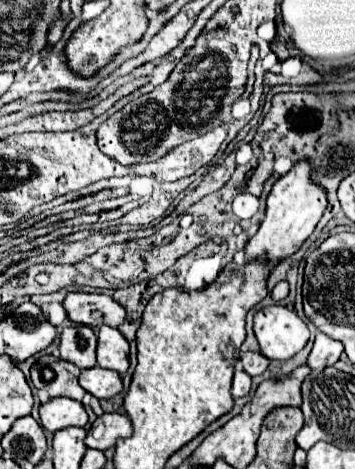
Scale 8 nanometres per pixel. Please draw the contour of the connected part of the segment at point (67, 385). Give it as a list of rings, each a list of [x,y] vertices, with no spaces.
[[[41,355],[31,367],[31,381],[37,389],[45,389],[49,397],[69,397],[81,401],[85,391],[79,385],[81,369],[69,361]]]

